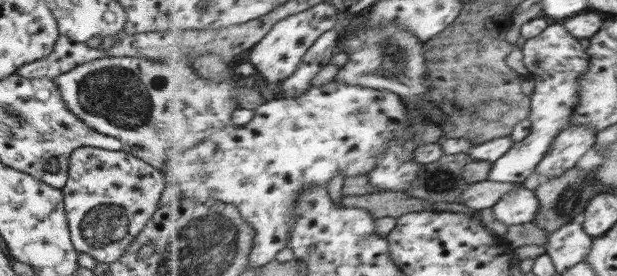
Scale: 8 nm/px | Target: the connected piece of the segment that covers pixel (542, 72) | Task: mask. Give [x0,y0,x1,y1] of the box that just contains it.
[490,24,591,184]

